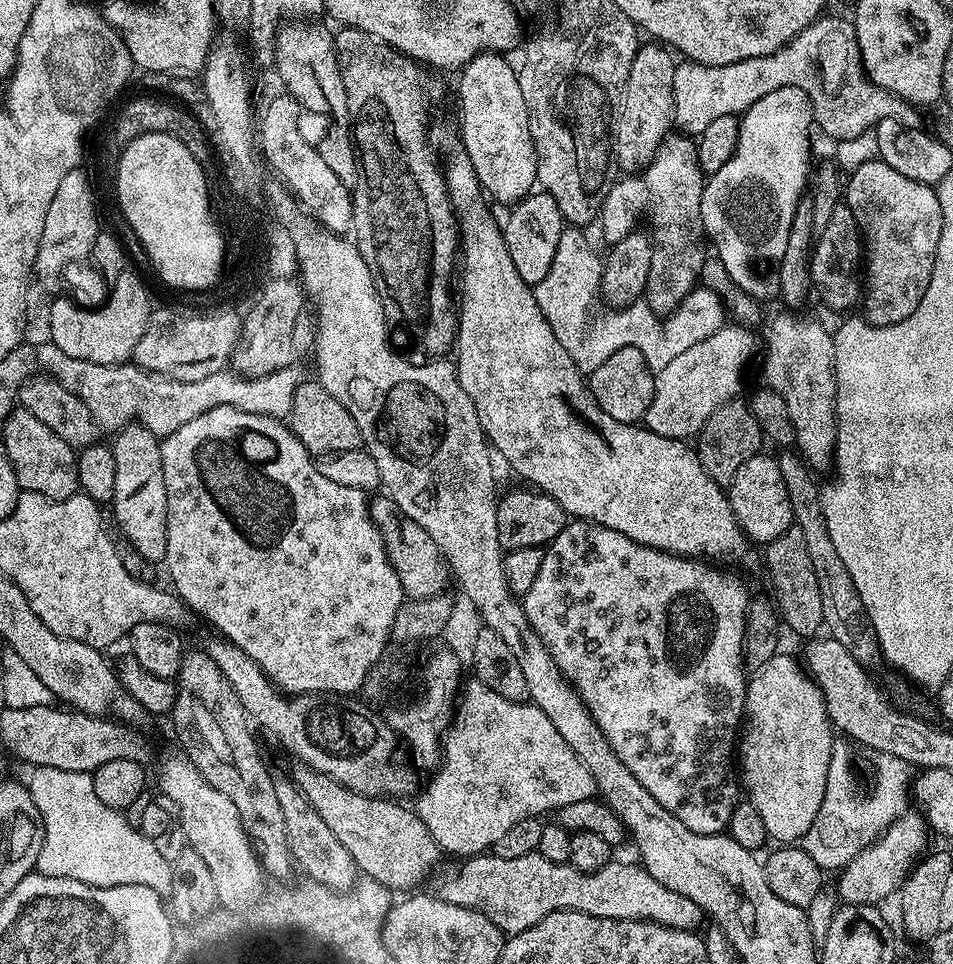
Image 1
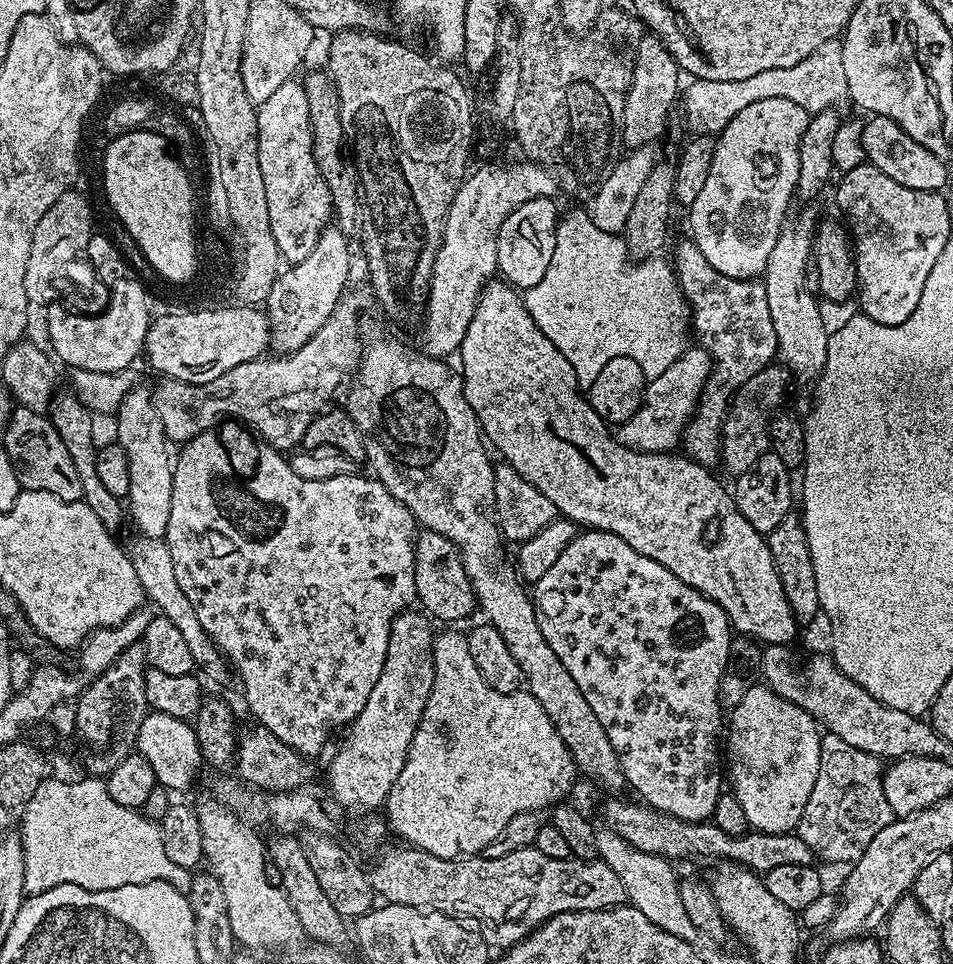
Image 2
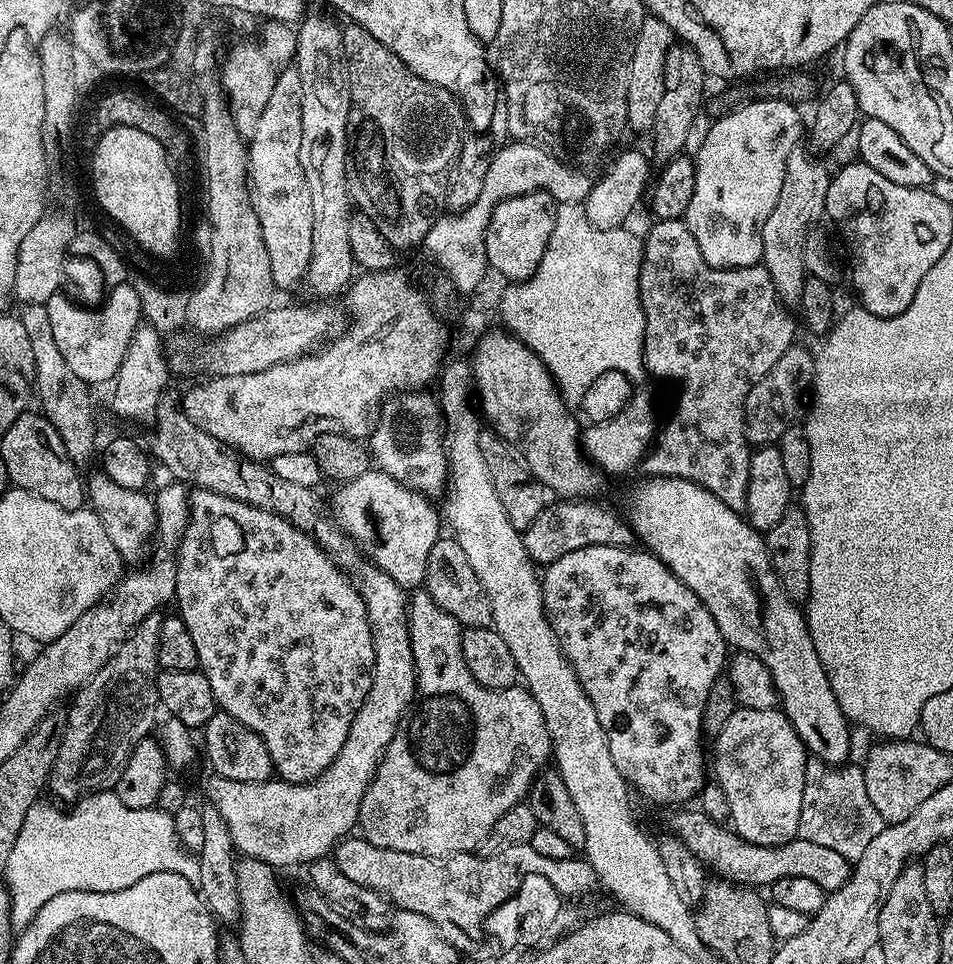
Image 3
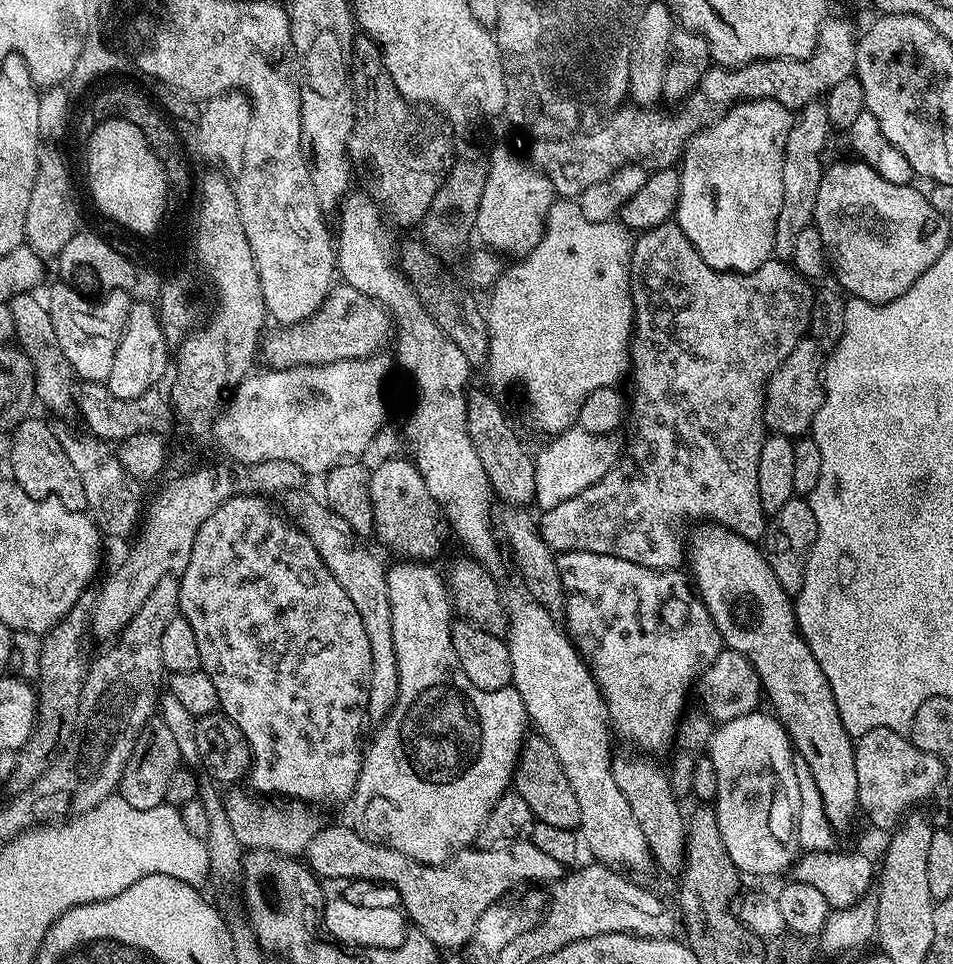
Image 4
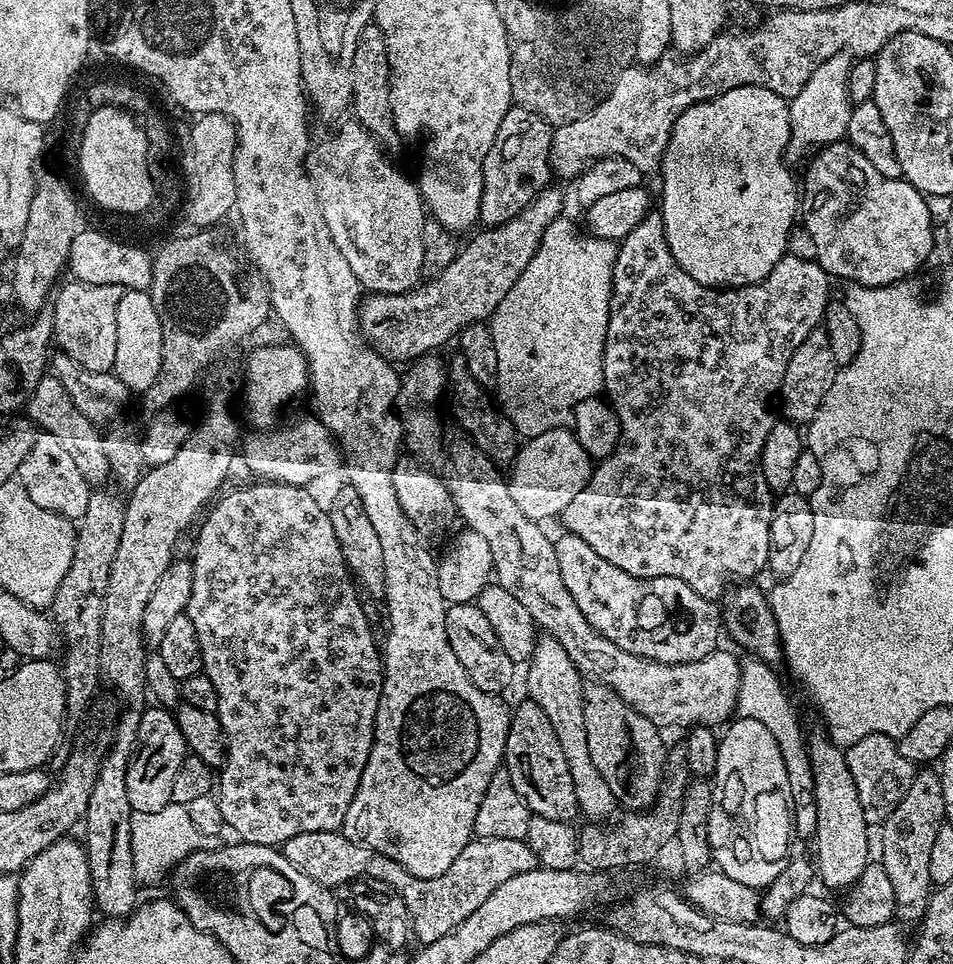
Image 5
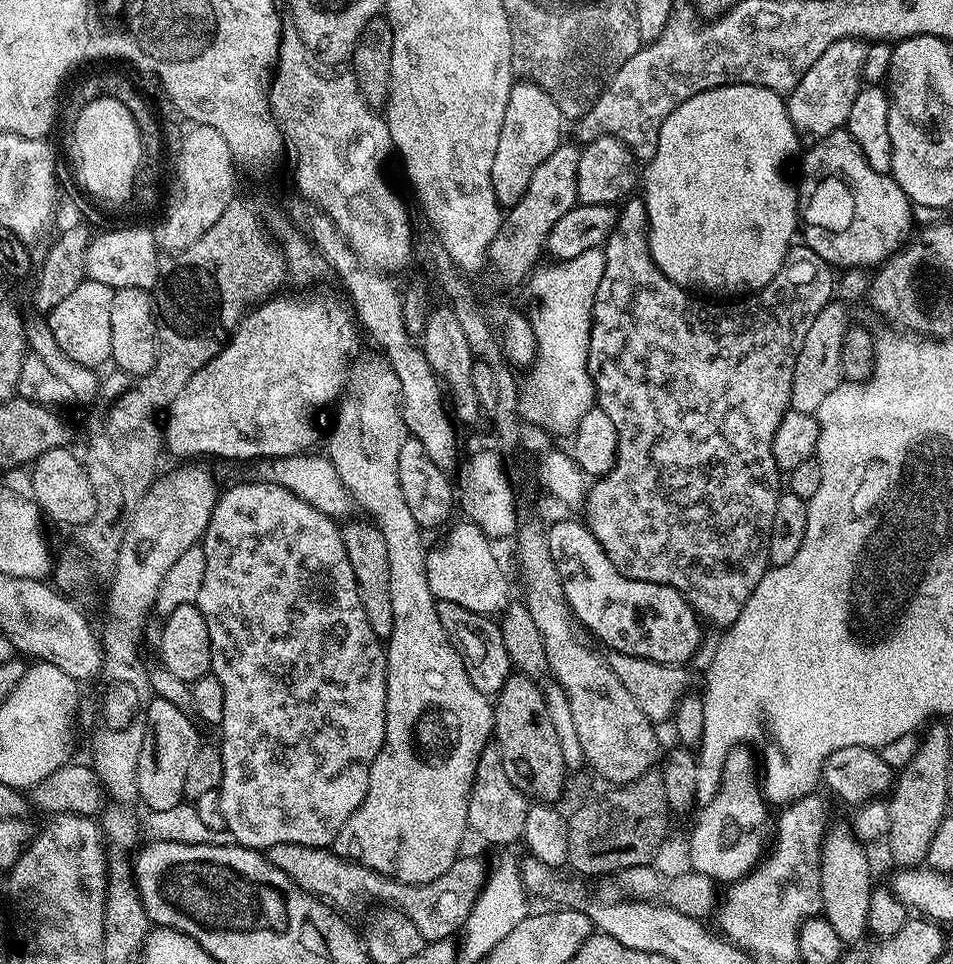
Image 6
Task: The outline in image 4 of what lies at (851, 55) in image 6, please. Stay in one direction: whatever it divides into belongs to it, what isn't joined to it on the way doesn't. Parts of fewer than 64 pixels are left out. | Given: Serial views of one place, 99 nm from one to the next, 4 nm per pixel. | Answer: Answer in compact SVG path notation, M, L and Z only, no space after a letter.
M813 102L799 109L798 115L792 121L792 129L786 138L786 150L784 151L784 165L782 166L782 210L778 212L778 222L774 232L775 255L784 262L791 261L794 254L794 238L798 238L801 230L806 230L813 223L814 202L818 202L818 186L822 186L824 177L825 161L820 161L820 155L828 144L828 135L833 134L834 127L828 120L825 105Z

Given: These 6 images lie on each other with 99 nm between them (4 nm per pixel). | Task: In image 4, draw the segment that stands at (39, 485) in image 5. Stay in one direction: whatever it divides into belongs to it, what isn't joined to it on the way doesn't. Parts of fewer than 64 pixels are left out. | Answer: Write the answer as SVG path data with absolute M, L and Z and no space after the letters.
M29 418L22 421L11 433L12 449L8 452L8 460L12 463L11 479L28 496L36 500L54 500L66 506L66 510L83 512L88 507L86 490L82 490L82 478L78 470L74 470L66 450L62 450L62 442L58 442L55 427L44 420Z

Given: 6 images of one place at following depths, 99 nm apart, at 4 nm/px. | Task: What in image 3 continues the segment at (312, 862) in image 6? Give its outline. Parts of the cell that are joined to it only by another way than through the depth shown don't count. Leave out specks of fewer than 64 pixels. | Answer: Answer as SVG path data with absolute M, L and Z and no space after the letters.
M363 838L352 839L341 840L334 849L338 870L346 874L350 882L358 882L358 886L379 892L385 901L393 900L397 909L422 914L435 924L449 924L460 932L467 928L479 929L495 908L512 899L522 878L530 874L542 874L542 878L546 878L550 886L565 898L584 896L598 884L587 859L546 858L536 853L531 844L515 844L493 856L459 852L457 856L437 858L379 848Z

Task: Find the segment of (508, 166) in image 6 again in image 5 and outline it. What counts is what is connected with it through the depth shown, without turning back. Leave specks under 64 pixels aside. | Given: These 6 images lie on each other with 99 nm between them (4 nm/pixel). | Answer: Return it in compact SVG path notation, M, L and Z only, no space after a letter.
M519 106L509 108L490 154L482 170L482 198L479 223L484 226L510 222L549 183L550 153L552 151L553 125L547 124L537 112Z

